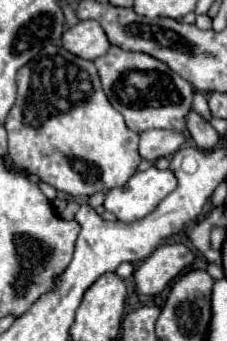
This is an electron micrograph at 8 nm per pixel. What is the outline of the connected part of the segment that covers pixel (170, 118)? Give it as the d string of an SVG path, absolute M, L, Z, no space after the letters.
M113 45L107 55L93 61L103 91L111 105L125 117L125 123L131 131L141 133L147 129L185 129L185 115L191 111L193 103L193 87L189 81L173 73L165 63L153 59L147 53L123 51Z

